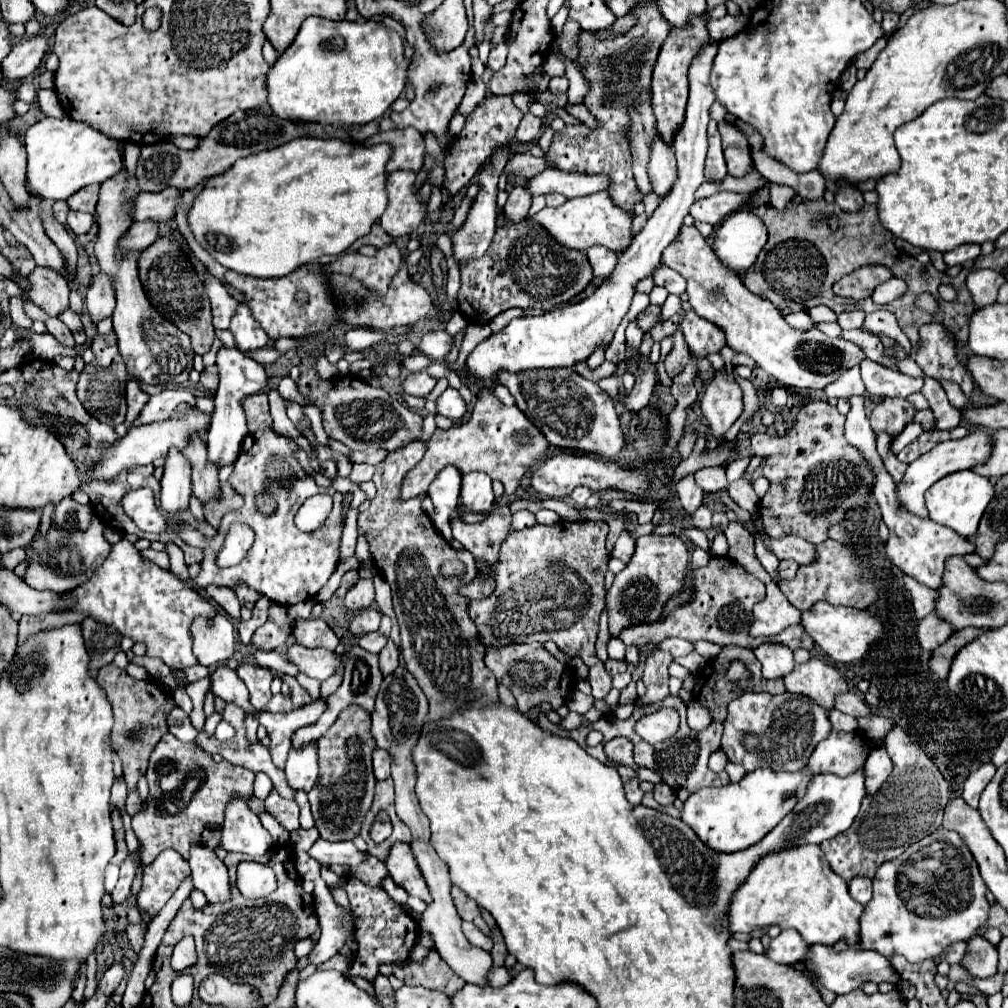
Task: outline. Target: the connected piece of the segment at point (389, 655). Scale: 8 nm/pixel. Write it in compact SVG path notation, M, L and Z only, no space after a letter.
M387 639L387 645L383 647L383 651L379 653L379 665L383 675L393 673L393 669L397 669L399 665L399 647L393 643L393 639Z

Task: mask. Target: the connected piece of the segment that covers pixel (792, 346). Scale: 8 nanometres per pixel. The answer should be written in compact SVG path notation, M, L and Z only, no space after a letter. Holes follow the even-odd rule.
M683 225L679 241L665 249L661 261L685 277L693 311L699 317L717 323L717 327L725 331L727 345L733 351L741 351L753 357L753 361L773 379L781 381L783 387L823 389L825 385L833 383L845 369L859 365L865 357L863 351L851 341L829 339L819 329L801 331L787 325L781 311L771 301L753 295L737 277L733 277L733 273L725 273L725 269L717 265L707 239L695 227ZM717 287L721 289L719 295L713 293Z

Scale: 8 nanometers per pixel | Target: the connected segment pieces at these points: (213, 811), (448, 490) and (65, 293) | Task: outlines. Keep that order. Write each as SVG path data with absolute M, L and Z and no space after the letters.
M167 733L155 747L145 777L149 779L147 809L143 807L133 817L133 831L143 845L143 863L149 865L163 849L175 849L187 859L187 841L199 839L205 827L221 827L231 793L238 791L249 805L255 774L227 761L215 763L195 741L183 743Z
M447 467L437 475L433 485L429 487L429 497L435 505L435 515L433 515L433 525L435 529L451 541L451 527L449 527L449 517L457 509L459 503L459 487L461 487L461 473L453 467Z
M35 267L35 271L27 277L31 283L29 299L41 307L49 317L57 317L65 309L69 309L69 285L65 277L57 277L53 269Z

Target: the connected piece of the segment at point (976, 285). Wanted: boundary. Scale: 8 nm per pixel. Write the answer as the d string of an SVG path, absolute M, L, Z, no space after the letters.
M981 269L981 271L975 271L967 277L967 289L971 291L973 295L973 301L975 301L975 307L985 307L985 305L991 305L995 303L995 297L997 297L997 291L999 287L1005 283L1005 277L1001 277L999 271L991 271L991 269Z

